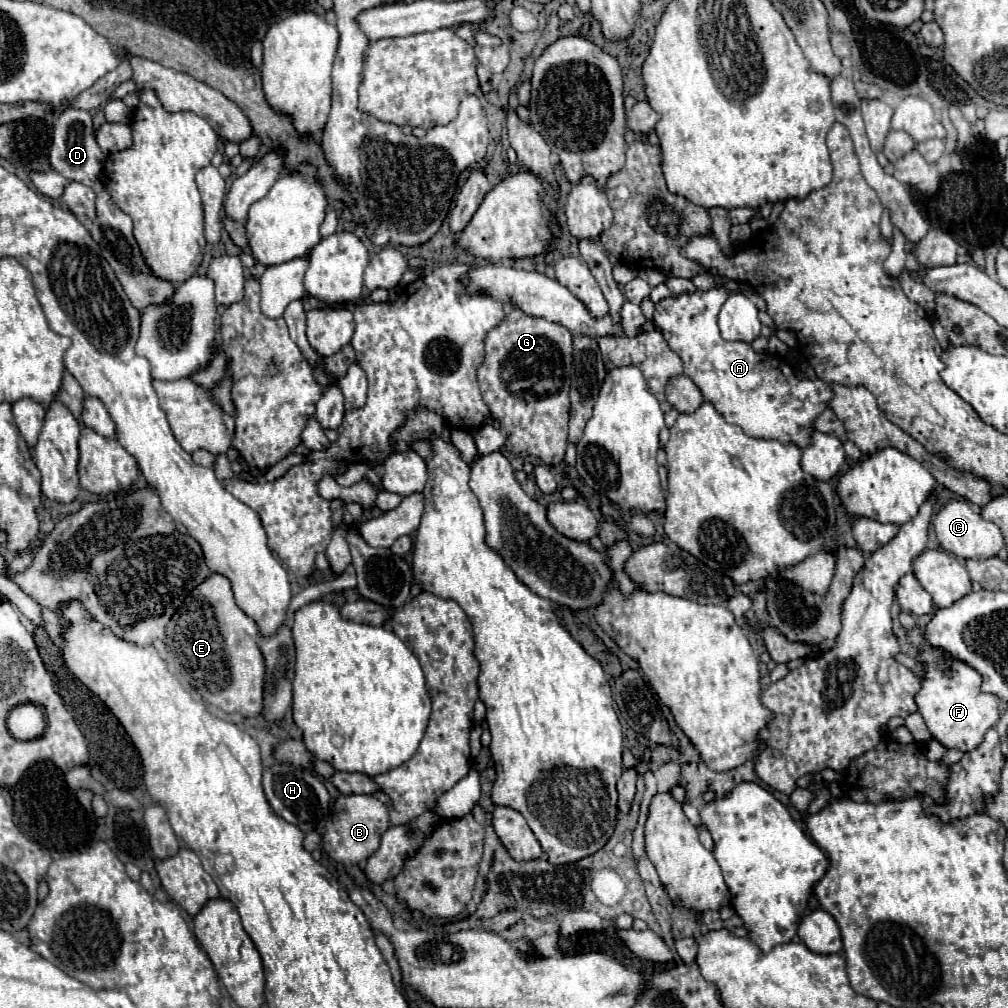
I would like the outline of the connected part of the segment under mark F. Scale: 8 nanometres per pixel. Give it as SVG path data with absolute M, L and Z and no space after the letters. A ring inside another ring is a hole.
M928 647L928 651L922 651L918 655L918 659L926 665L926 677L922 679L922 689L916 695L916 703L932 737L940 741L946 749L976 749L982 743L984 733L1000 719L1000 699L992 695L992 703L982 703L982 677L972 667L948 657L940 649Z

